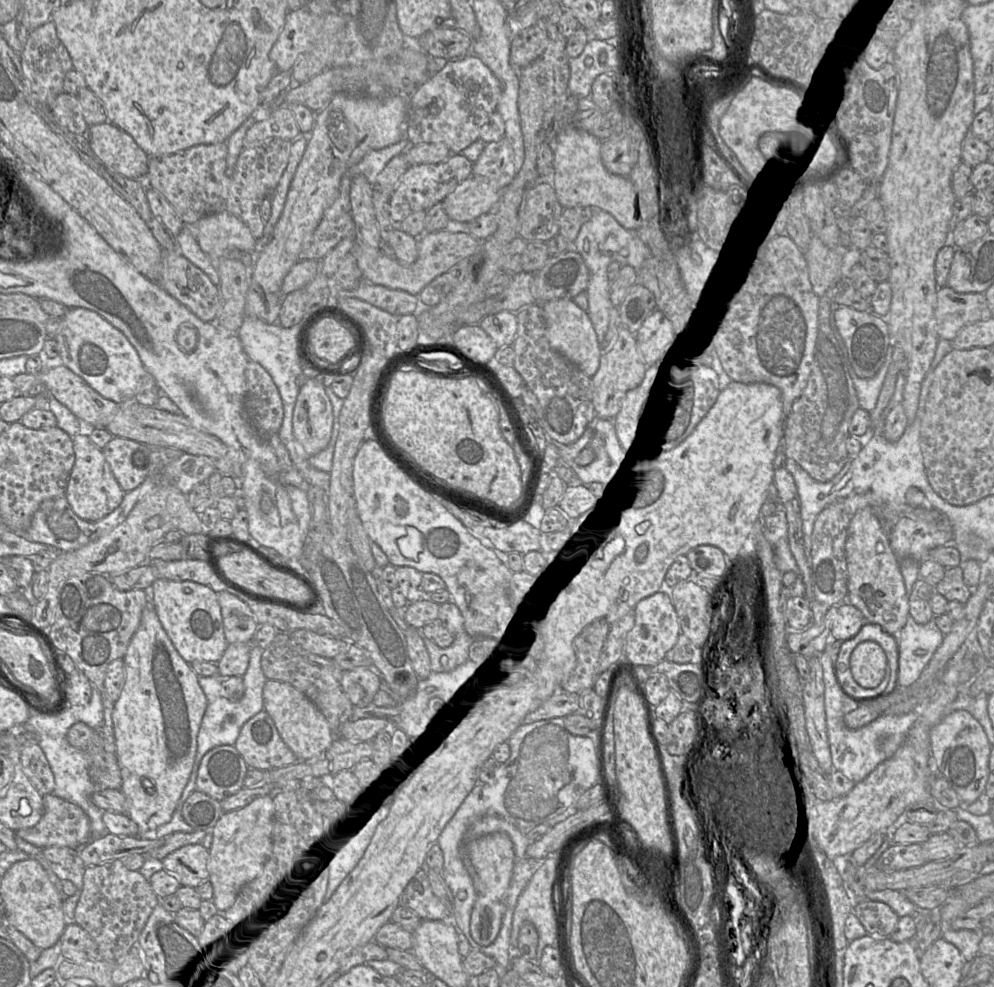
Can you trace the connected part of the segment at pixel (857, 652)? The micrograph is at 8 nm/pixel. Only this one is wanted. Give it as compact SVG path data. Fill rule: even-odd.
M867 640L852 651L850 666L853 679L860 688L876 689L885 679L888 660L878 643Z

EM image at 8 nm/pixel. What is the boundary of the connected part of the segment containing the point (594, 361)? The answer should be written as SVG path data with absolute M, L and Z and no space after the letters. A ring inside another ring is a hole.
M573 299L551 300L542 305L546 322L547 338L553 350L589 377L593 377L600 366L602 349L598 342L594 326L586 311Z

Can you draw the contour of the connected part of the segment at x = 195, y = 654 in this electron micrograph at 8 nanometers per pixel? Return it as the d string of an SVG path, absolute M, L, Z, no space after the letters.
M157 579L150 588L150 602L173 646L187 663L194 661L218 663L228 643L215 591L190 580Z

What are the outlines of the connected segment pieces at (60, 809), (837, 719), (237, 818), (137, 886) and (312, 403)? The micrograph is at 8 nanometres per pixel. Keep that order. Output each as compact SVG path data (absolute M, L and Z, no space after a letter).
M52 794L43 796L43 815L33 827L20 829L16 836L44 849L80 849L90 841L90 821L76 804Z
M830 643L819 655L823 668L824 706L826 725L833 768L842 772L854 783L865 779L881 762L890 758L903 743L908 730L918 718L918 711L903 715L881 715L867 725L850 729L844 723L843 695L844 692L836 680L833 661L830 657Z
M271 795L256 798L247 806L223 812L213 827L207 868L213 887L213 902L218 912L225 912L235 902L240 890L259 877L272 854L274 803Z
M122 860L86 867L82 895L75 909L75 923L98 945L102 960L121 964L139 936L154 908L161 904L150 882L139 872L125 867Z
M309 378L301 387L293 410L293 434L308 456L328 445L333 427L333 410L325 387Z

